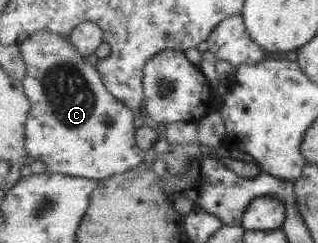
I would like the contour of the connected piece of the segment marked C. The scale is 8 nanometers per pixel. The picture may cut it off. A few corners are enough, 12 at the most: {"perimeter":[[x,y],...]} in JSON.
{"perimeter":[[69,37],[19,47],[30,160],[97,181],[147,160]]}

